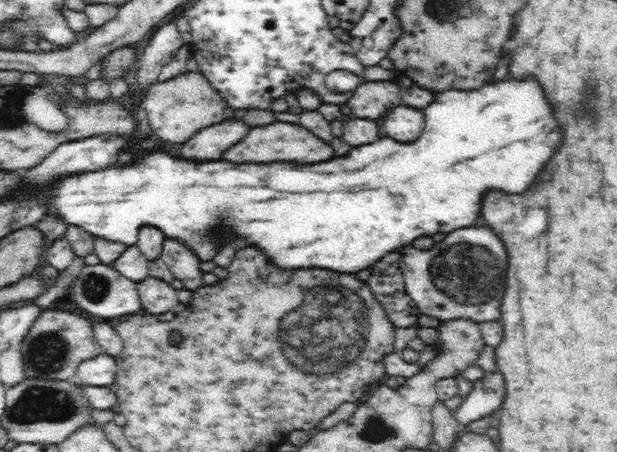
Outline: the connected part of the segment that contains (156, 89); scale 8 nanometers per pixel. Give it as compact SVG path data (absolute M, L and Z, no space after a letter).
M186 71L171 79L151 85L142 99L142 106L152 131L162 141L170 141L170 143L186 143L196 131L212 123L220 123L226 117L234 115L234 111L220 97L220 92L212 87L200 71Z

